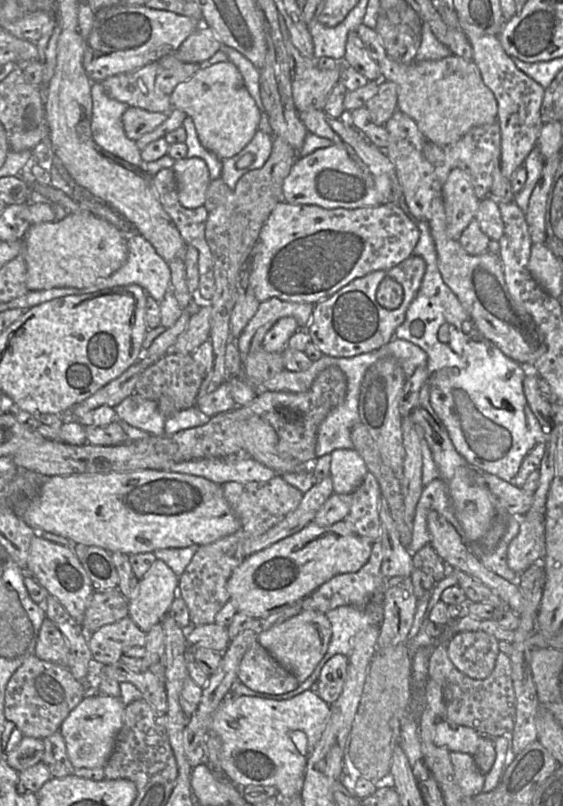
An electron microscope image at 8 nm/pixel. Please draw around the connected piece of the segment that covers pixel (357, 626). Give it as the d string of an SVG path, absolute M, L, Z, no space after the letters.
M379 605L377 612L364 612L353 606L340 606L328 611L325 615L330 622L332 635L328 650L317 664L312 674L302 682L297 690L285 694L273 695L275 701L292 698L306 690L317 681L324 664L334 655L342 654L349 656L352 651L351 639L361 630L368 626L380 627L383 620L384 605Z

